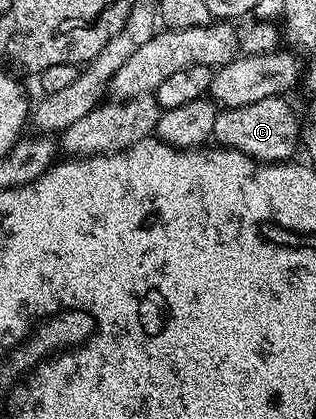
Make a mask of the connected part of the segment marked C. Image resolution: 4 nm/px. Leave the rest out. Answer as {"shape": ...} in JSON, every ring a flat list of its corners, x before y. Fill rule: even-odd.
{"shape":[[273,95,264,97,264,101,252,101,252,105,219,110,212,136,213,142,217,146,244,153,260,163,284,163,293,160,295,158,294,150,297,152,300,147,300,122,298,123,293,109,285,103,286,101,283,96]]}

